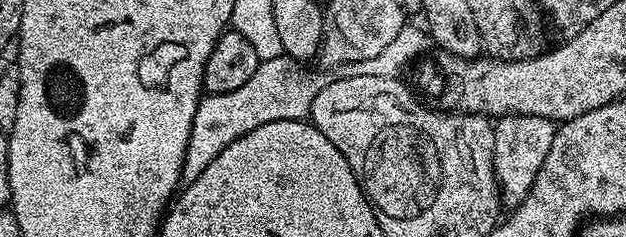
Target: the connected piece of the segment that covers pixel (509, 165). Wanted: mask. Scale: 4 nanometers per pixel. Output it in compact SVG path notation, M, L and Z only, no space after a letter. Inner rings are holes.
M514 113L499 116L494 126L494 173L498 176L500 201L503 206L518 206L532 187L540 167L548 159L548 147L552 147L555 122L534 114Z

